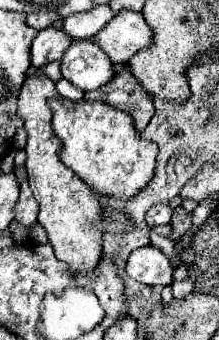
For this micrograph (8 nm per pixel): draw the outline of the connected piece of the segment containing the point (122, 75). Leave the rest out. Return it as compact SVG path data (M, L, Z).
M125 65L119 73L115 73L107 85L103 85L95 91L87 91L85 99L103 101L103 103L109 103L109 105L129 113L133 117L135 129L139 133L147 127L149 119L153 117L153 99L141 87L141 83L137 81L137 77L133 75L129 65Z

